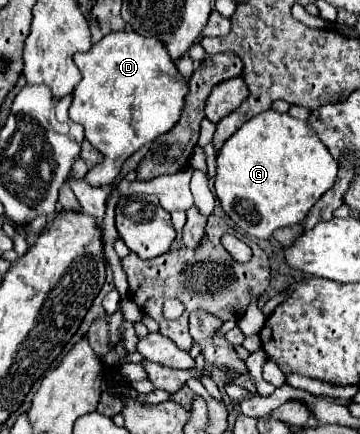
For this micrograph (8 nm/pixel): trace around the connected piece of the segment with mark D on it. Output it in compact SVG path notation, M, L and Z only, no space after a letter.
M115 31L115 33L105 35L89 51L77 53L75 65L79 67L83 77L77 85L77 91L73 91L73 103L69 107L69 117L75 123L81 123L85 127L85 139L103 155L103 161L91 167L89 173L85 175L85 179L91 185L101 187L101 185L113 183L113 179L121 171L123 161L131 153L135 153L145 143L173 129L173 125L179 121L183 107L185 107L187 81L177 71L175 61L169 57L161 41L157 41L155 37L143 37L135 31Z

